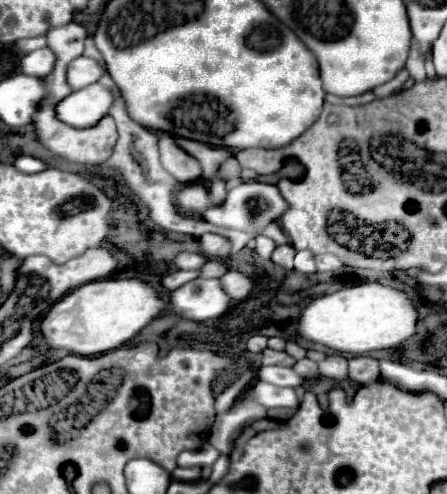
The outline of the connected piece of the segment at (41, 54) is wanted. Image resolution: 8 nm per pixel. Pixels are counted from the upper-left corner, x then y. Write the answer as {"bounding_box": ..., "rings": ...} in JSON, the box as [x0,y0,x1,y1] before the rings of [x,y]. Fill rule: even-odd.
{"bounding_box":[20,48,54,78],"rings":[[[48,48],[34,50],[26,56],[22,56],[22,60],[20,60],[20,70],[22,70],[22,74],[28,74],[28,76],[44,78],[46,74],[52,72],[52,68],[54,68],[54,54]]]}

